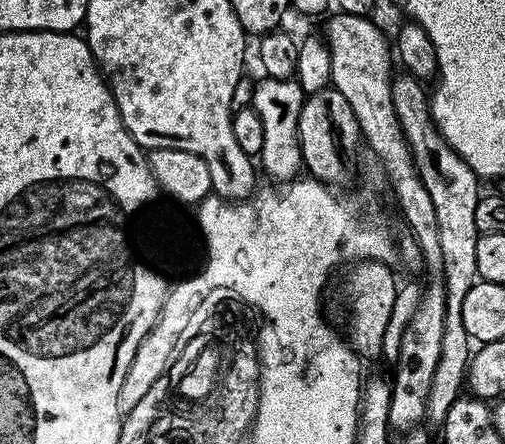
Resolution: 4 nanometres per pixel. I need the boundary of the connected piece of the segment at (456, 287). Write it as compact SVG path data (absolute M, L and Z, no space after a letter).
M409 72L395 73L392 84L392 102L396 120L406 137L406 143L414 157L414 167L418 169L428 196L436 207L436 228L440 232L440 249L444 260L442 271L446 281L447 308L444 320L443 344L440 347L439 364L432 379L431 394L427 400L426 418L438 424L445 423L452 404L458 401L468 382L468 371L472 357L472 339L464 328L461 319L461 308L468 290L479 281L476 268L476 244L479 232L476 228L476 204L480 197L478 185L480 179L472 168L456 151L450 147L438 131L438 125L430 111L428 90L425 90L423 79Z

